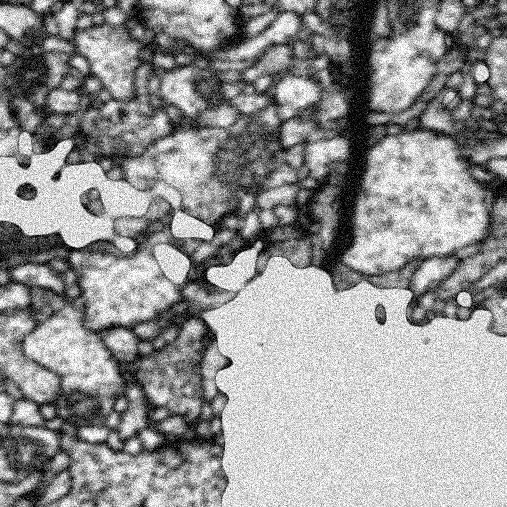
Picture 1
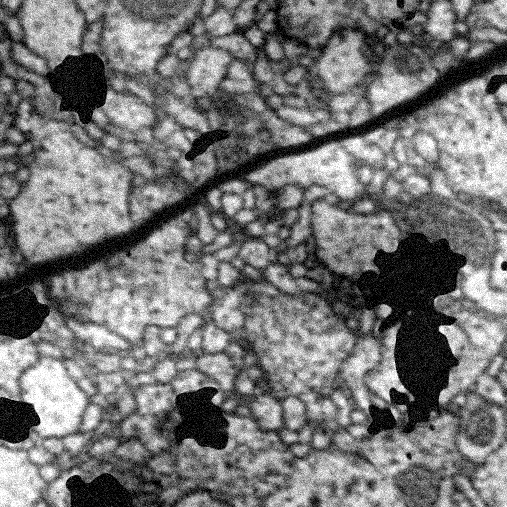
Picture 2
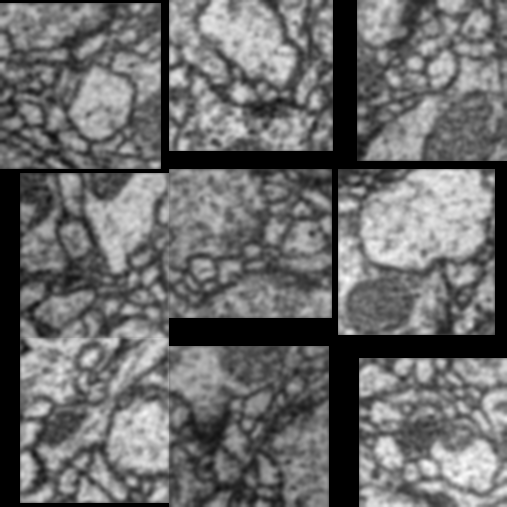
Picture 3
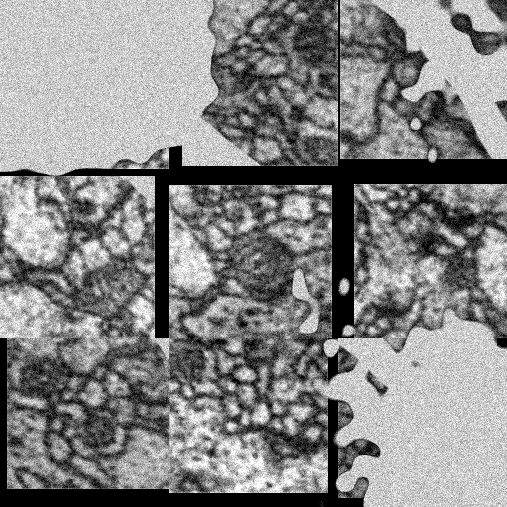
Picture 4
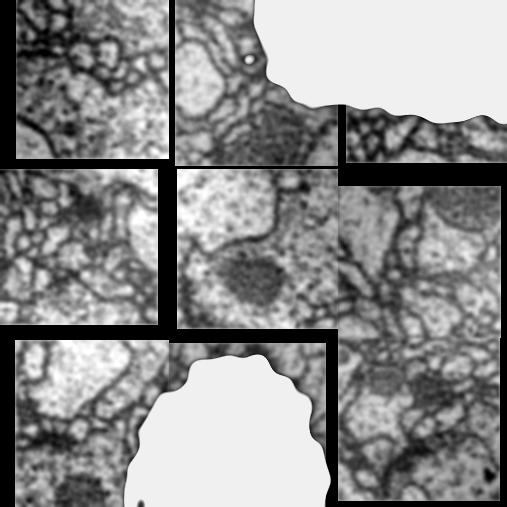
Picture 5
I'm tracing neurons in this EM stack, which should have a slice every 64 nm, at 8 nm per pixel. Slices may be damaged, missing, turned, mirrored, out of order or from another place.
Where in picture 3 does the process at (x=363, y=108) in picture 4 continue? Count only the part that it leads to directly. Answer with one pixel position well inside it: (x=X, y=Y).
(x=146, y=438)

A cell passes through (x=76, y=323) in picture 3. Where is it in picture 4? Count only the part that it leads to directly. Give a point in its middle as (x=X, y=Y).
(x=35, y=229)

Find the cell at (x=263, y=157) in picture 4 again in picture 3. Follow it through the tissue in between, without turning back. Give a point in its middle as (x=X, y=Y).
(x=97, y=390)

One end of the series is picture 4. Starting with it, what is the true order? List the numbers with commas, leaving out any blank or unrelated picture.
4, 1, 2, 5, 3

